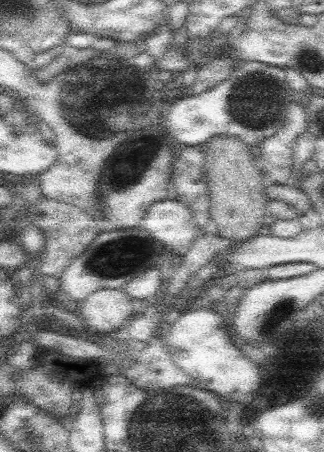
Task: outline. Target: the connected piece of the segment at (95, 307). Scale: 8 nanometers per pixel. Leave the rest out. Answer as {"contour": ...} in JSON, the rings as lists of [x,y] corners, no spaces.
{"contour":[[[121,289],[93,291],[79,307],[79,321],[93,333],[125,329],[133,319],[131,297]]]}

